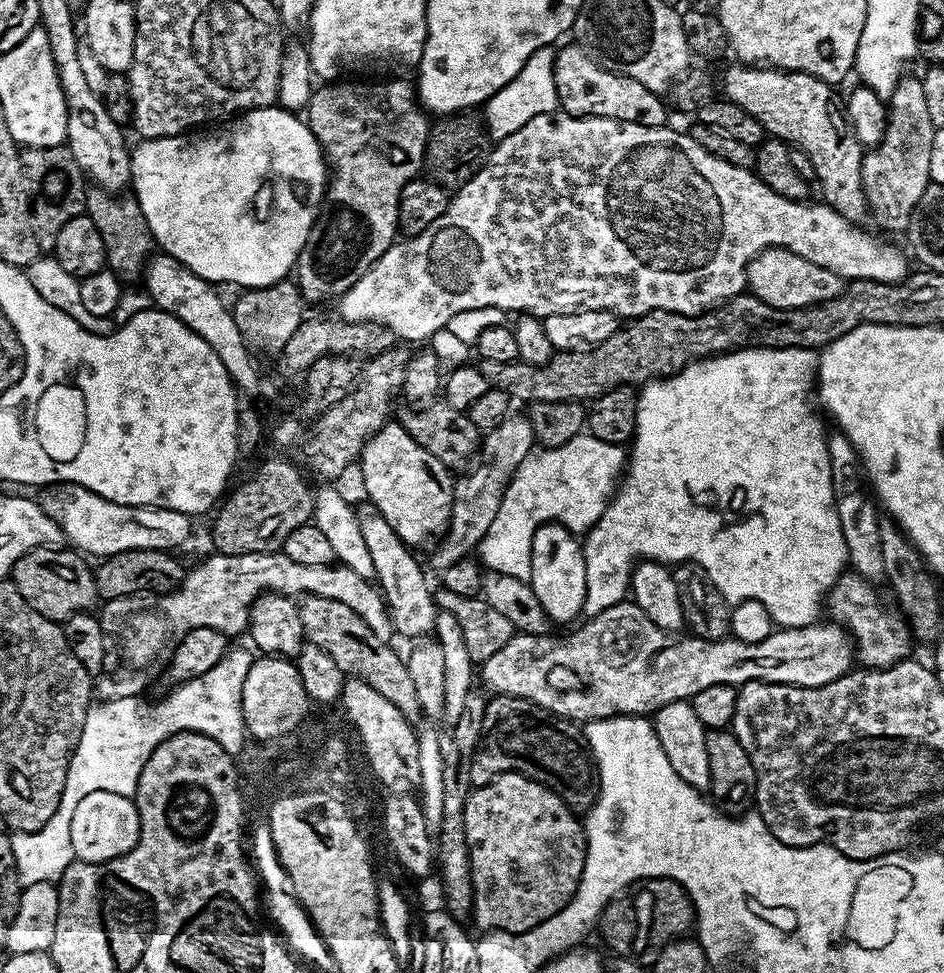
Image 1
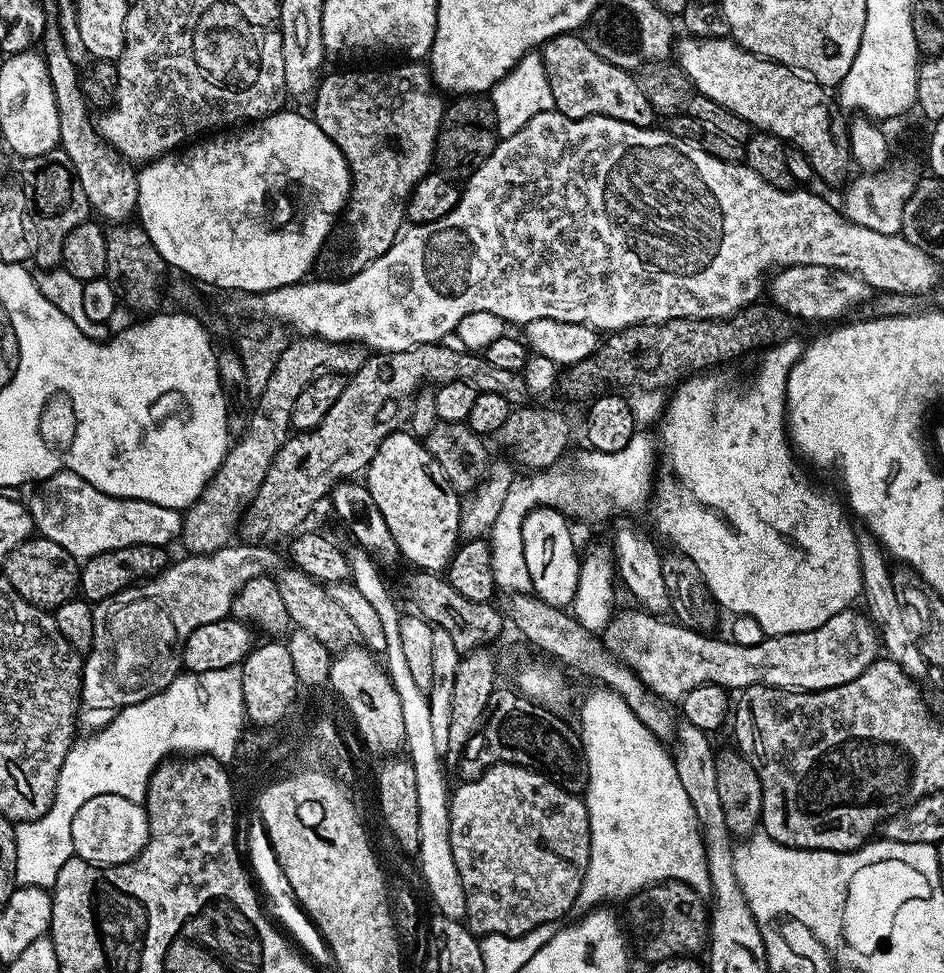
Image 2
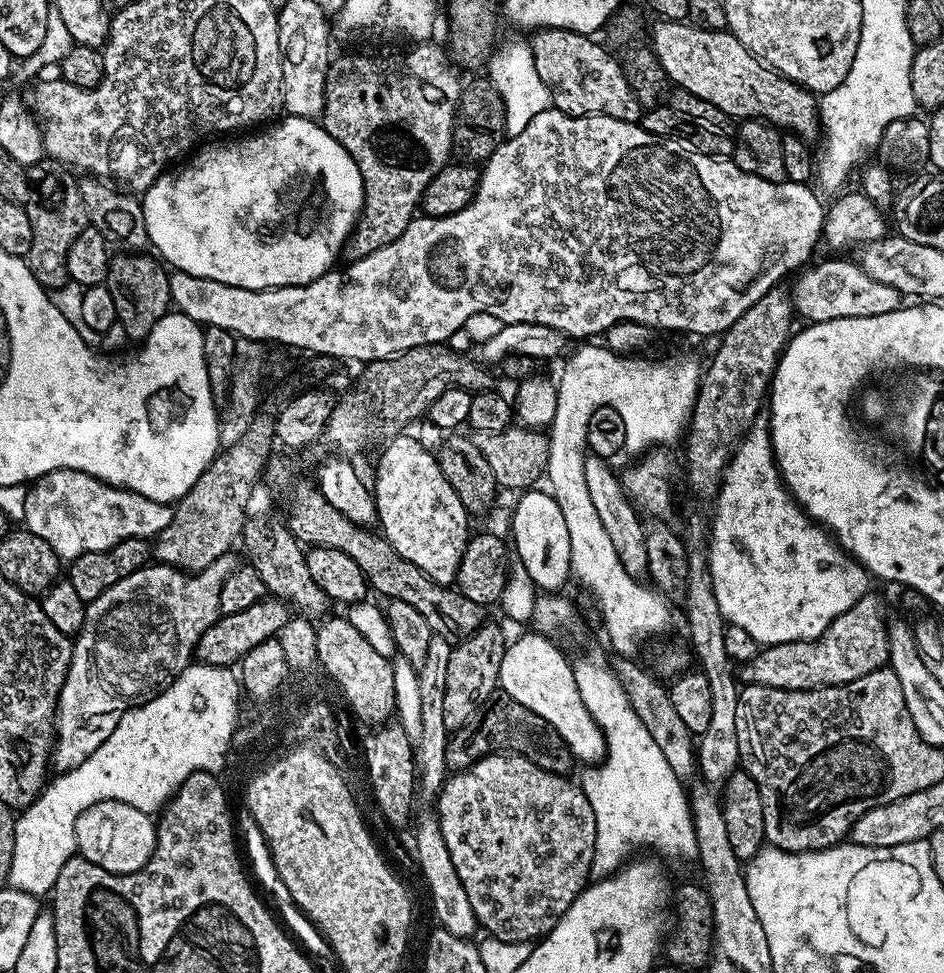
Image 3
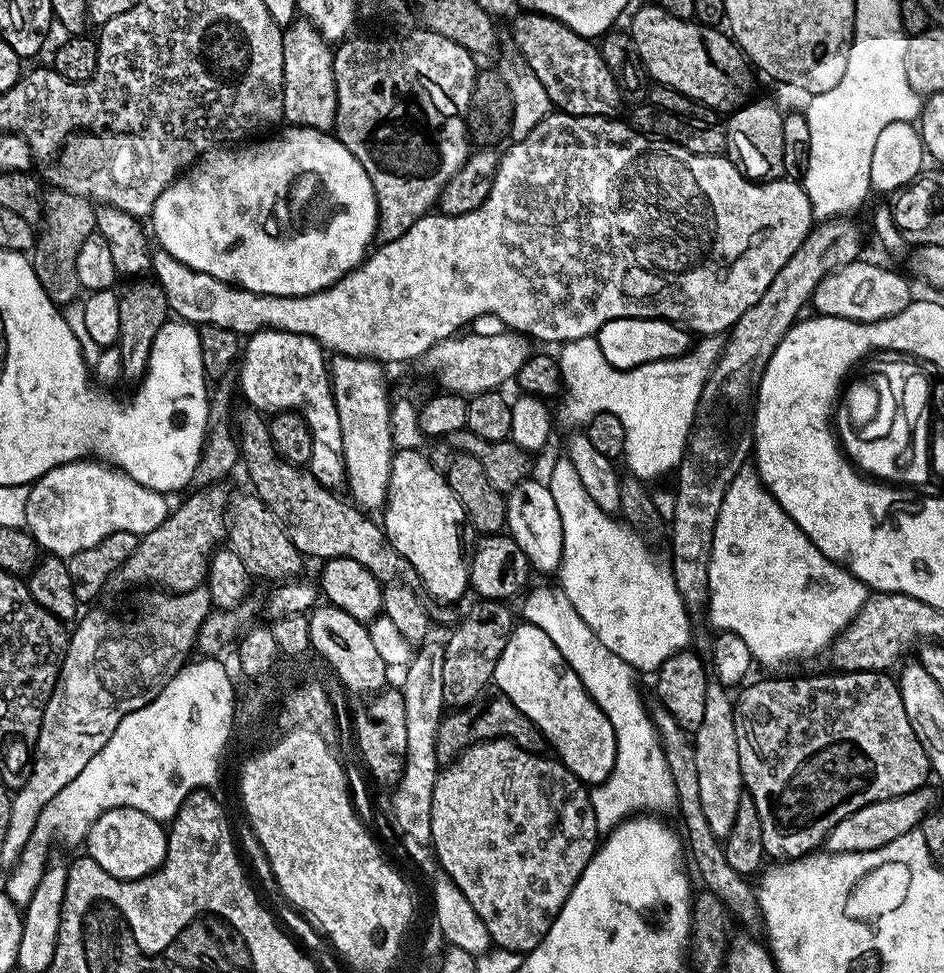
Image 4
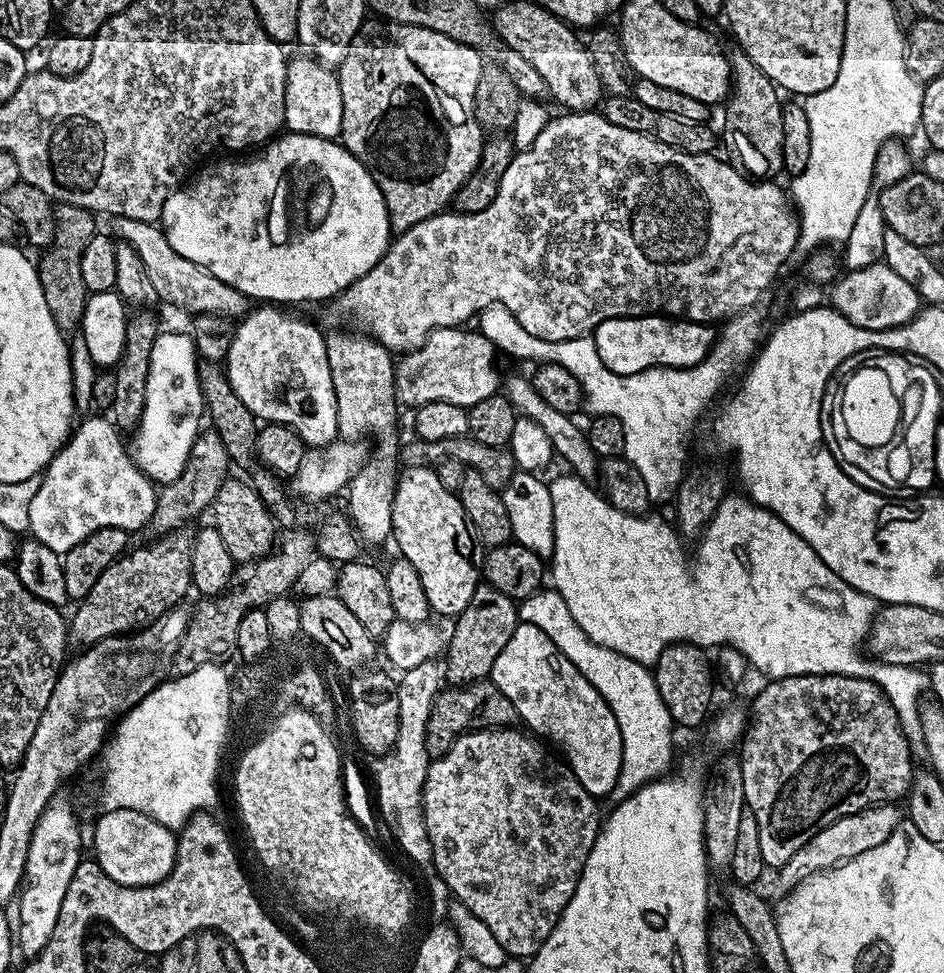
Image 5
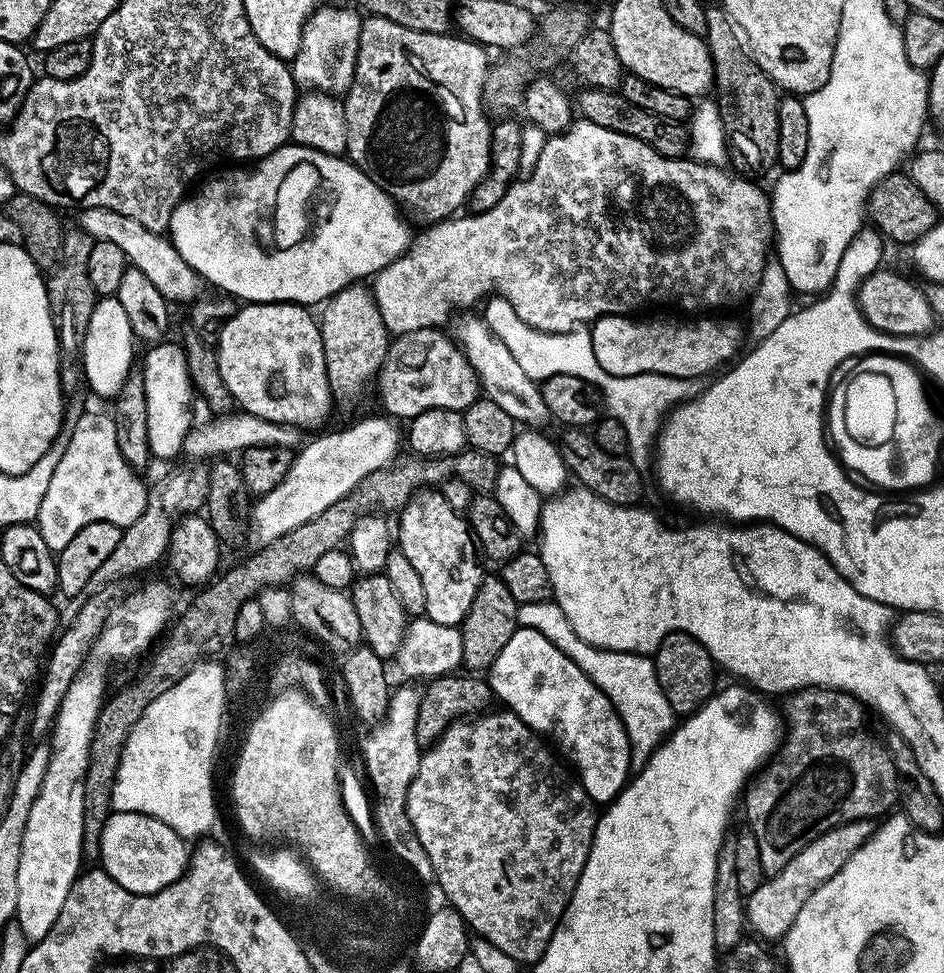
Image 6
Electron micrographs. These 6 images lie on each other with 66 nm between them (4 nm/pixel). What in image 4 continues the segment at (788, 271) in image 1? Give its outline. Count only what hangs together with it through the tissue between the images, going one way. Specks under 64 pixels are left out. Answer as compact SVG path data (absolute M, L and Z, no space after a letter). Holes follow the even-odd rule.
M857 258L852 260L846 266L830 272L822 282L816 284L810 304L811 307L814 306L818 310L817 313L820 316L840 317L843 320L872 323L874 321L882 321L886 317L897 316L912 302L914 293L911 292L907 280L902 275L864 259Z

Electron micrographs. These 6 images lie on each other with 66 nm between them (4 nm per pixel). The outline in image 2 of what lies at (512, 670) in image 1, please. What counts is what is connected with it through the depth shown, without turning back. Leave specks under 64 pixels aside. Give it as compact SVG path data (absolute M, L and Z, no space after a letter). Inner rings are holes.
M635 610L636 612L620 612L617 611L613 615L612 620L608 623L608 627L602 633L602 641L605 648L620 660L626 666L630 666L634 670L634 674L638 674L638 678L648 687L655 696L661 696L663 700L669 702L679 702L684 699L686 694L690 694L690 690L694 690L694 686L702 686L703 684L718 684L725 690L743 690L754 686L755 684L765 684L771 688L791 688L801 692L817 692L818 690L826 690L834 686L842 686L846 682L854 682L854 678L858 678L858 674L862 674L870 667L874 661L878 659L878 653L881 651L882 644L878 639L878 630L872 623L871 619L863 611L849 610L846 612L839 612L834 614L834 618L830 618L830 622L822 622L822 626L818 626L814 630L806 630L805 632L795 632L794 634L782 634L781 636L765 636L764 640L758 642L757 645L738 645L733 643L731 639L725 640L711 640L708 634L703 631L685 626L683 623L675 622L671 624L670 621L664 620L668 618L661 618L659 615L643 610Z

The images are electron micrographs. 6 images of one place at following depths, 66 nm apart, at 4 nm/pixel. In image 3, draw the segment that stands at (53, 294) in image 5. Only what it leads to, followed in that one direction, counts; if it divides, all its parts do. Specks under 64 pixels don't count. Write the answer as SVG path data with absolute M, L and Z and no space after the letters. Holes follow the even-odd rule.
M47 158L29 165L25 172L28 180L28 217L34 230L34 242L30 246L26 263L34 278L46 290L63 287L69 282L66 266L66 254L70 254L70 245L74 238L89 228L86 205L79 193L79 179L71 169L56 160Z

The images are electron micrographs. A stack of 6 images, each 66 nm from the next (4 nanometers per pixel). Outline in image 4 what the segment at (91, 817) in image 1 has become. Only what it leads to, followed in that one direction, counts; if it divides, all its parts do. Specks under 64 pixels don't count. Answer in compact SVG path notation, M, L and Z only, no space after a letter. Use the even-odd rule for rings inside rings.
M115 808L103 812L92 824L86 837L87 855L106 874L119 880L137 880L150 874L164 863L168 849L168 834L161 821L142 814L142 810L133 808Z

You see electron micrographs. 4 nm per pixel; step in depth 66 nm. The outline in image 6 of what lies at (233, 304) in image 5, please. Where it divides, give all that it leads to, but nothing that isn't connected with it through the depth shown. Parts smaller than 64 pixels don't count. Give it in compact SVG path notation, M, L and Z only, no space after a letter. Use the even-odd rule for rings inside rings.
M86 208L79 215L78 226L84 232L90 234L95 241L105 240L119 246L122 254L126 254L129 265L142 270L142 274L146 274L146 278L150 278L150 282L158 286L165 300L177 300L178 303L188 306L201 299L204 292L202 290L206 288L205 281L180 257L167 235L146 230L142 222L134 222L134 218L126 218L126 214L118 214L105 208Z

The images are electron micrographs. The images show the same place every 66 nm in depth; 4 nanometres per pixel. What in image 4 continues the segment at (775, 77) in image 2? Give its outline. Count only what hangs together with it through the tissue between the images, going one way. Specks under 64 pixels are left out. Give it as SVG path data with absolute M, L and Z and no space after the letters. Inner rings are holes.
M648 2L645 8L634 12L630 27L632 47L645 73L656 84L678 90L717 113L731 114L748 103L753 95L754 68L727 31L698 24L695 19L674 18L674 14L662 10L655 2Z

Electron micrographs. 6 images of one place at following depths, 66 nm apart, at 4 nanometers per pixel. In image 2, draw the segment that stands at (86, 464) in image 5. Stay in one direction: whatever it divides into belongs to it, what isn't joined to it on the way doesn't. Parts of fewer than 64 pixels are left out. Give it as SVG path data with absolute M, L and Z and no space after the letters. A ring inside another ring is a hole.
M55 472L49 480L39 481L36 493L32 496L32 501L27 501L26 507L32 514L32 522L35 531L39 535L45 536L50 542L58 542L58 546L62 546L62 550L66 550L75 556L77 561L83 562L89 560L92 556L97 556L103 552L109 552L110 550L118 550L122 546L134 546L135 544L159 544L161 546L171 545L171 540L175 541L180 535L180 526L182 523L182 516L177 509L167 508L166 506L158 506L154 502L142 502L141 500L123 500L117 496L108 496L102 490L98 490L94 486L90 486L90 482L86 482L86 478L82 478L78 474L73 472Z

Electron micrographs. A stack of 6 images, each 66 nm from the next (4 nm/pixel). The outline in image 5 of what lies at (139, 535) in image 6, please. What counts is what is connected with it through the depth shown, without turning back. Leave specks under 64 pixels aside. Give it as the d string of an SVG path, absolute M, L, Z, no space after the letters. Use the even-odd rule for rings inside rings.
M213 428L203 429L191 447L190 458L187 459L182 474L174 482L163 485L157 491L155 512L148 525L149 531L153 531L152 534L159 538L171 531L177 531L185 525L184 522L203 511L205 513L229 477L228 470L231 468L232 463L221 436Z

